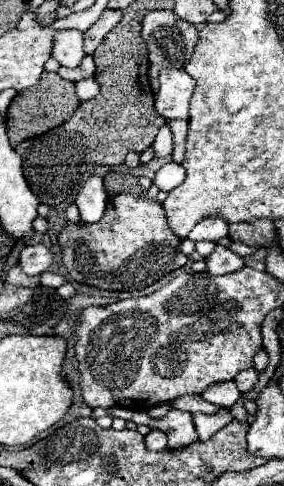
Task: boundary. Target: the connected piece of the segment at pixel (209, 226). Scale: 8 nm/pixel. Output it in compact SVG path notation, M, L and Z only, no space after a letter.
M204 217L188 235L192 241L216 241L228 237L228 223L222 217Z

